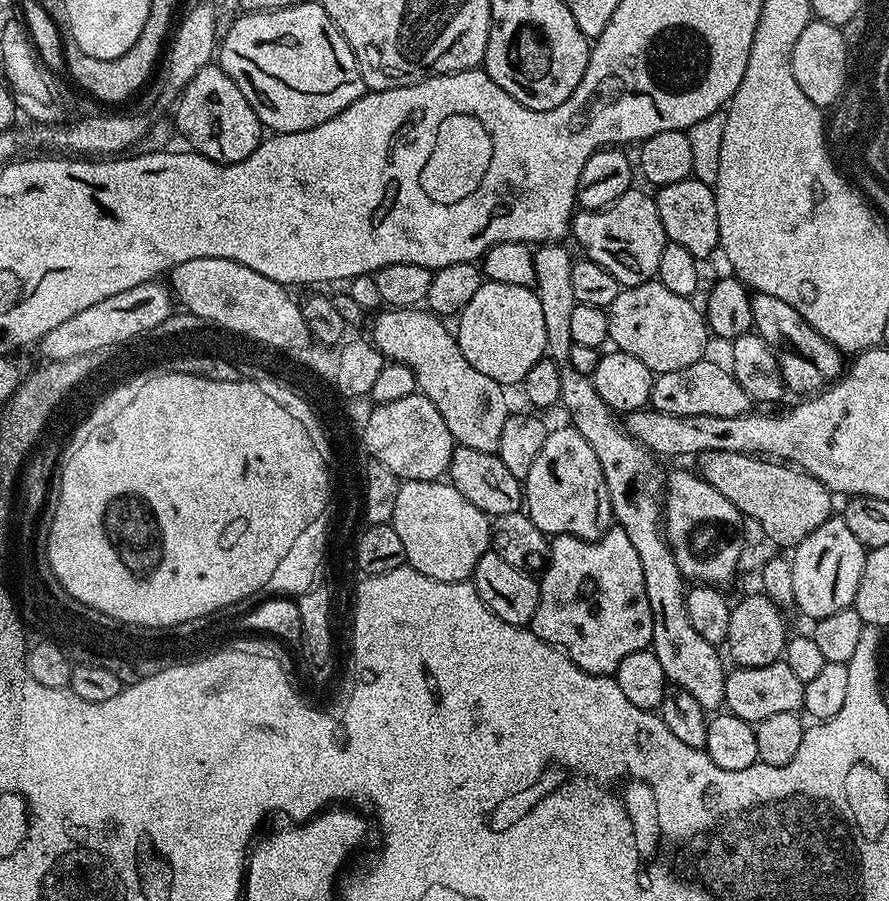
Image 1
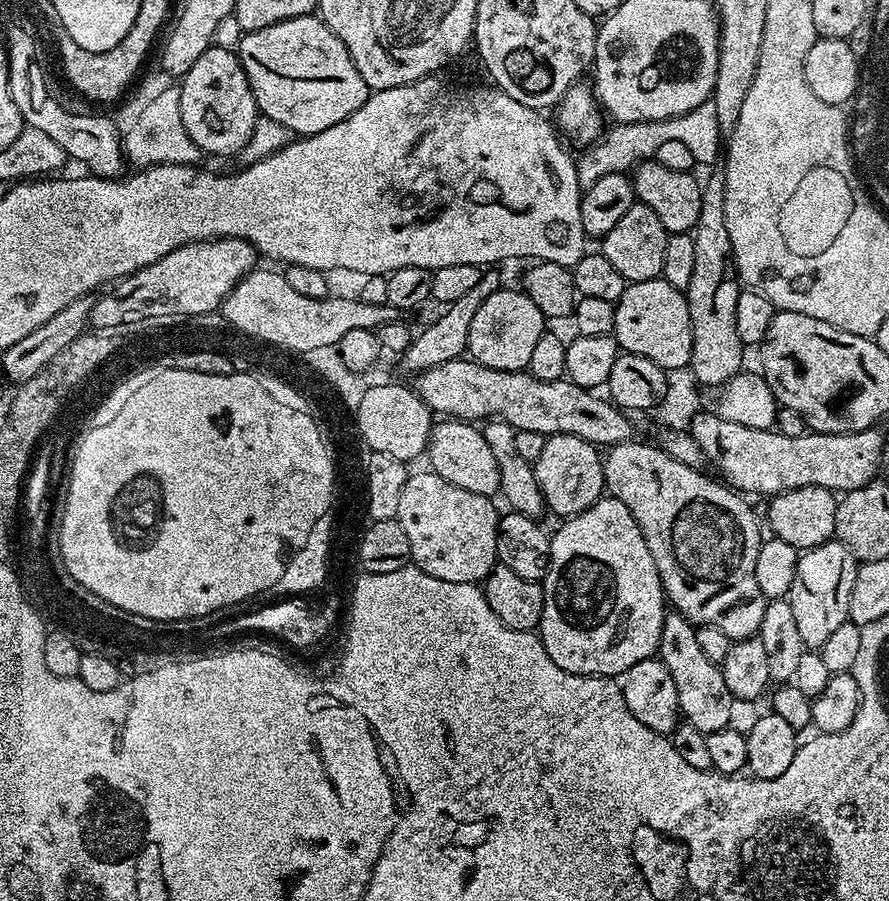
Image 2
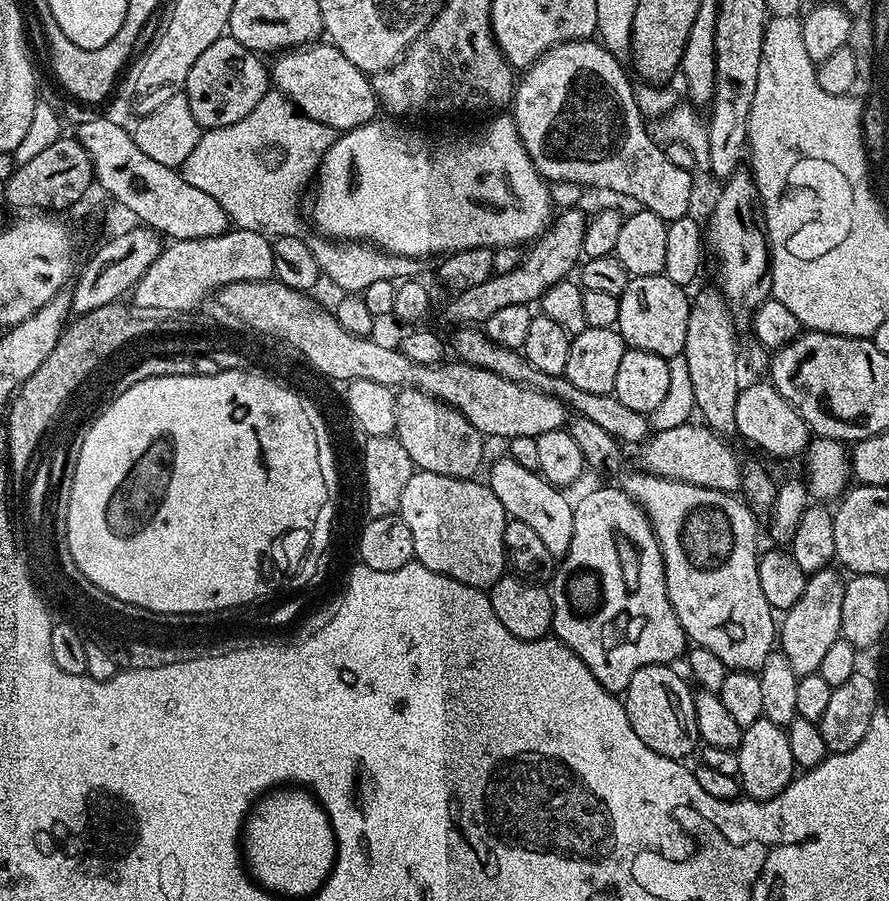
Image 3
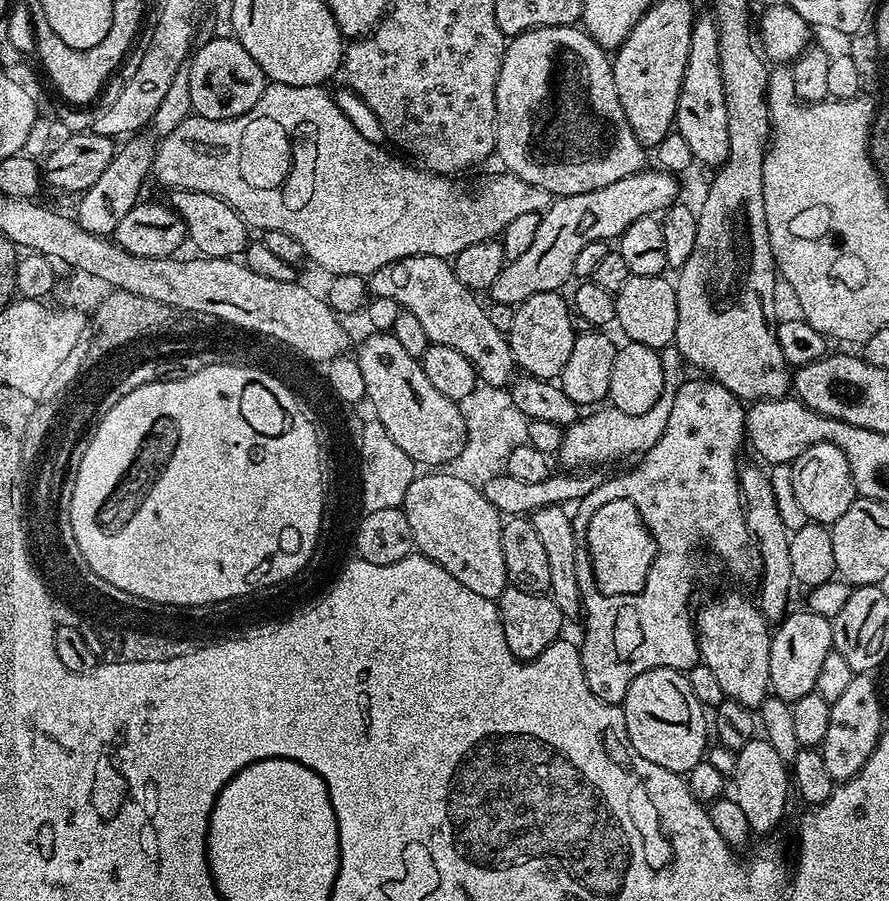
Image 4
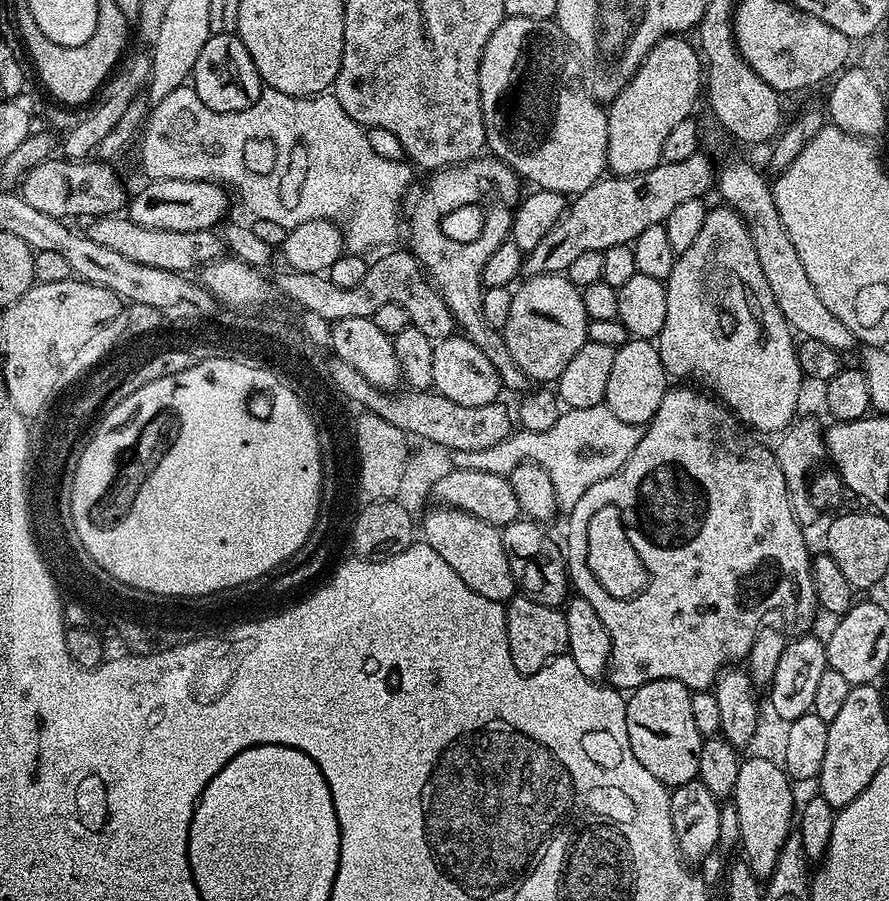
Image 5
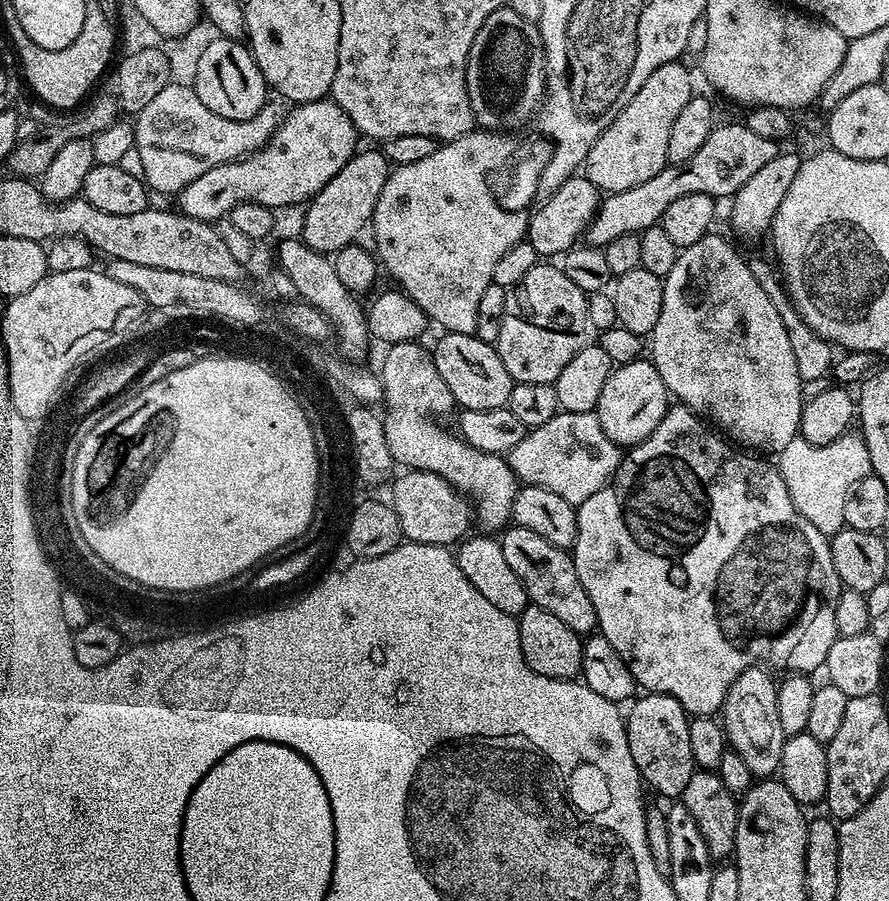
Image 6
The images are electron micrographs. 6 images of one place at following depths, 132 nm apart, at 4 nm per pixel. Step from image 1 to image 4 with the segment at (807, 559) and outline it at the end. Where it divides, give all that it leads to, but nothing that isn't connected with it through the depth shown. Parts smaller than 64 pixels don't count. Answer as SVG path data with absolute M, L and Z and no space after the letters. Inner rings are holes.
M789 611L772 632L768 683L771 695L791 702L806 698L806 694L816 691L822 661L833 650L832 621L827 615L824 617L820 612Z

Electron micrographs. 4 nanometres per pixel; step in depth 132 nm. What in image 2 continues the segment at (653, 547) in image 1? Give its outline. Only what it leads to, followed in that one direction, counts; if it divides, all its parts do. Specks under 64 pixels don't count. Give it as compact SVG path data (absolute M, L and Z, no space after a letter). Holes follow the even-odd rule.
M667 613L659 648L658 658L673 675L683 719L705 735L729 727L736 701L726 687L719 665L710 662L710 658L700 649L695 625L680 613Z

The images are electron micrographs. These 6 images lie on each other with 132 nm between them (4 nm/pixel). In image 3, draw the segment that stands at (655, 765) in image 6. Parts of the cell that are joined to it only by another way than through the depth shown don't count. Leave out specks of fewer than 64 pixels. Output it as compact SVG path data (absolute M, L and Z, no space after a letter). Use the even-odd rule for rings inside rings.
M666 664L642 666L630 679L628 689L622 693L622 703L634 726L634 734L658 754L671 760L683 761L697 751L700 740L698 722L695 720L695 698L689 681Z

